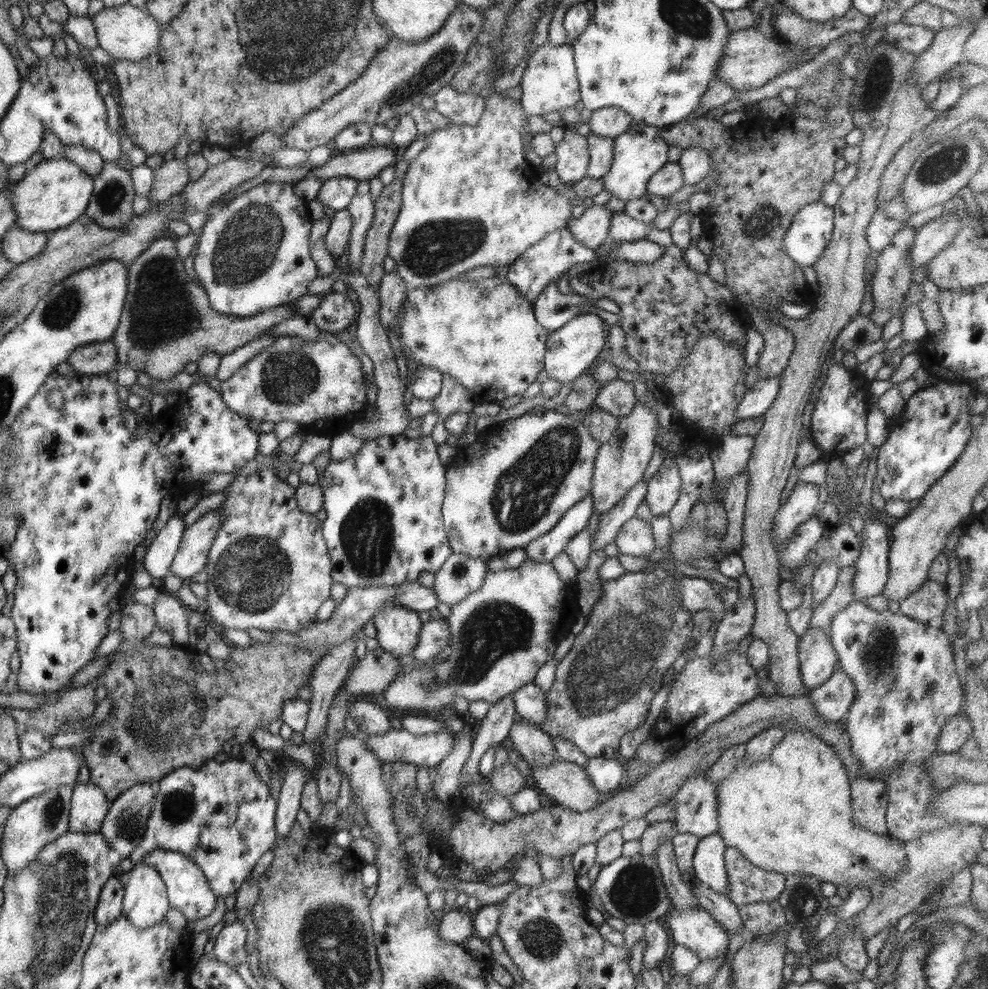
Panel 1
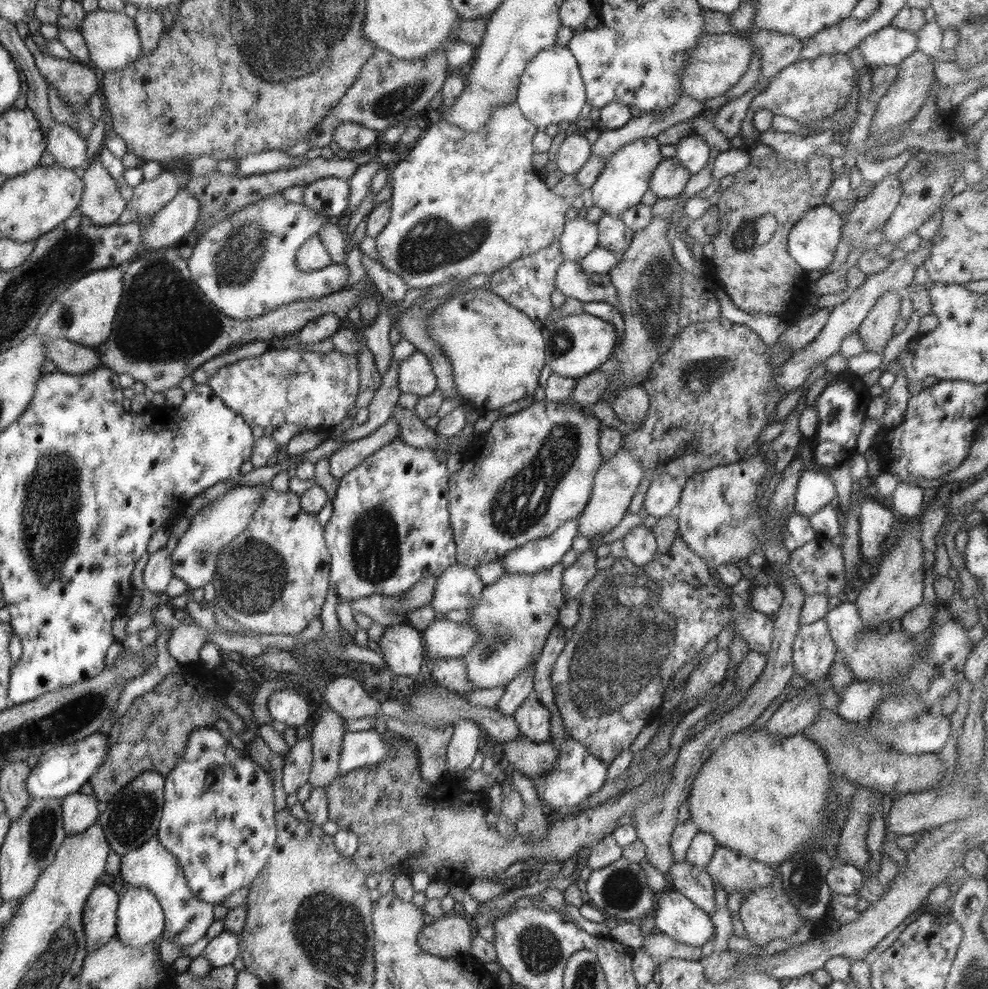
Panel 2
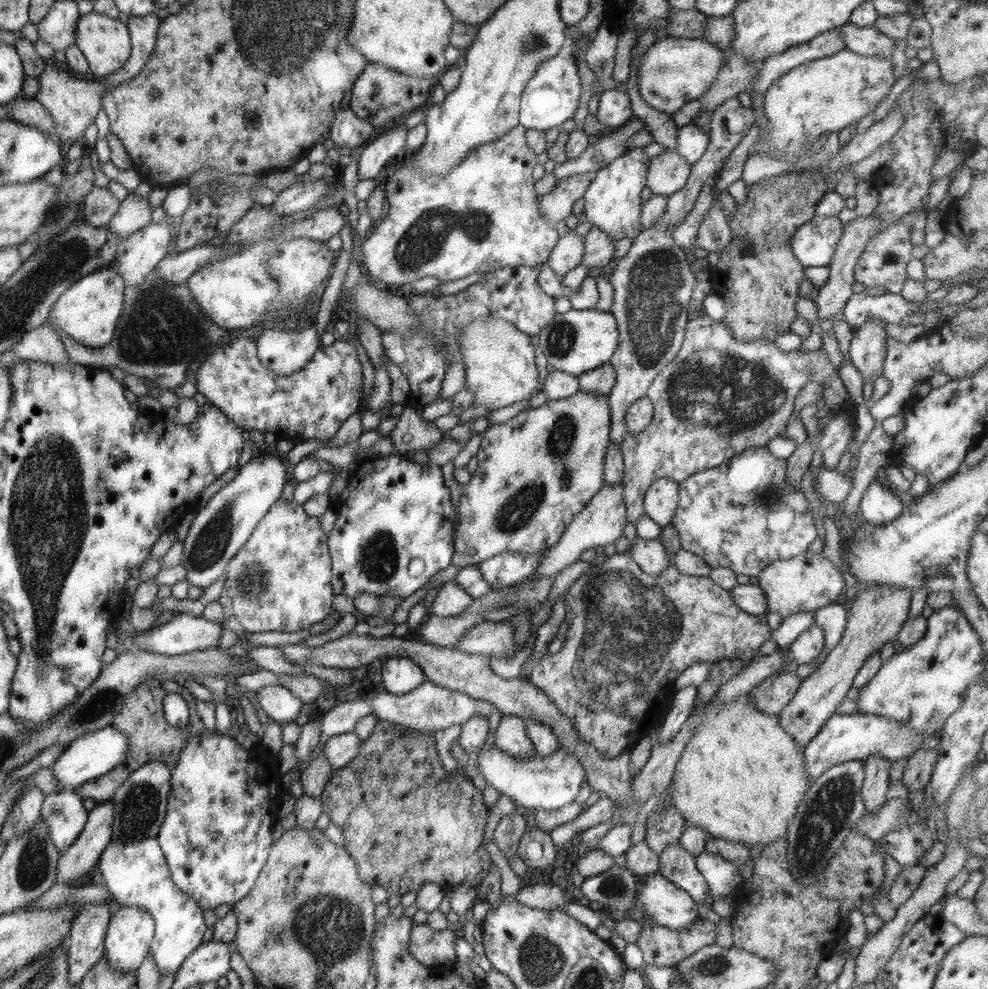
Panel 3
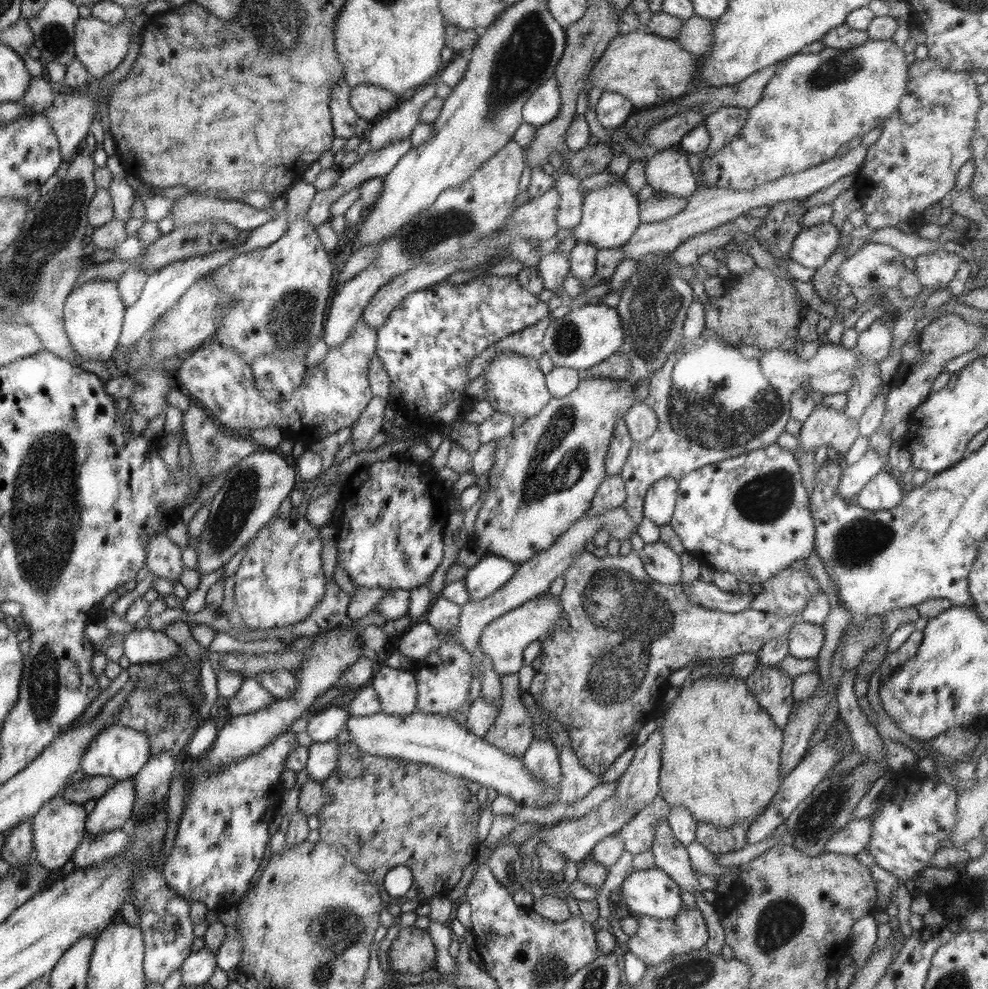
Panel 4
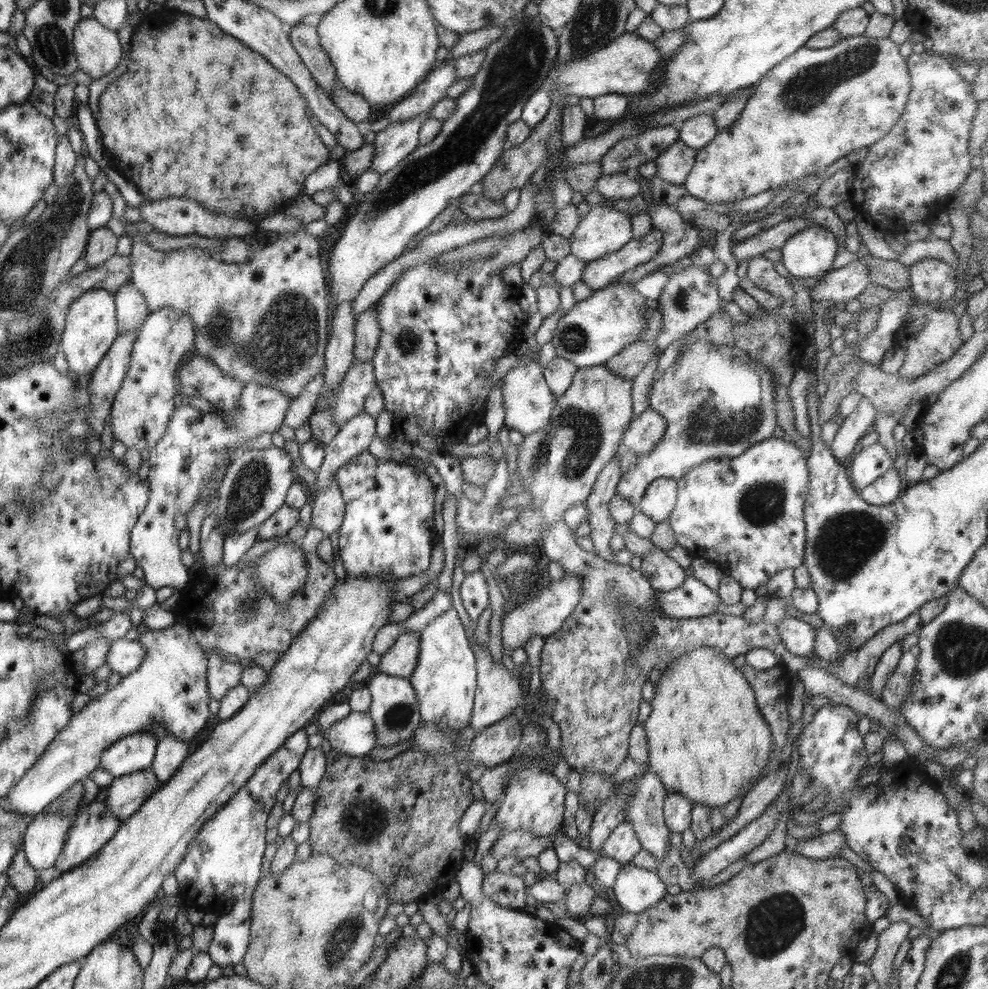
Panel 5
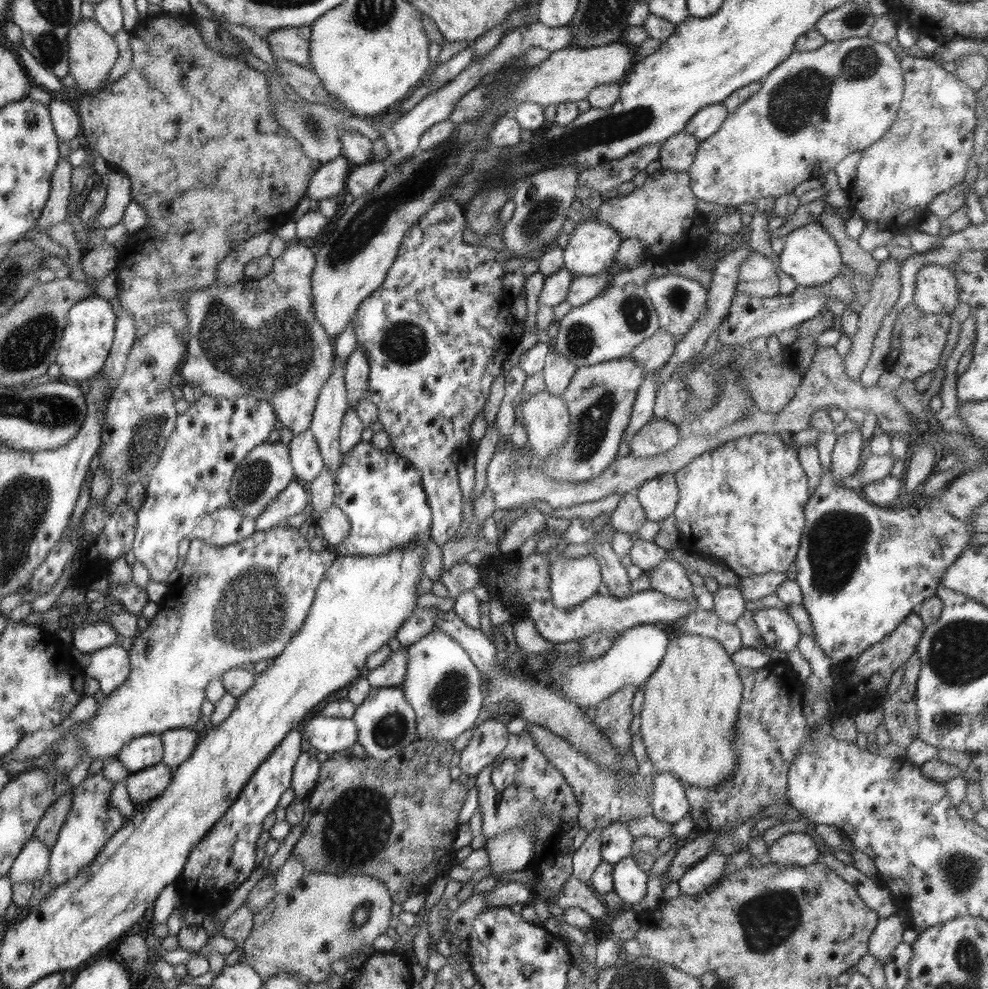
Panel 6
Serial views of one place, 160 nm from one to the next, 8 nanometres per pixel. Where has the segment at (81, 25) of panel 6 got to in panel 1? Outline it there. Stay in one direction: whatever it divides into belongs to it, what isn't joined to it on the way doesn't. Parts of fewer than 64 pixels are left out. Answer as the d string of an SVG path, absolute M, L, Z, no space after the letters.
M127 2L122 6L101 10L91 18L91 21L96 28L97 46L106 50L113 61L130 60L138 62L146 57L155 57L159 49L159 41L162 39L162 26L147 9L141 10Z

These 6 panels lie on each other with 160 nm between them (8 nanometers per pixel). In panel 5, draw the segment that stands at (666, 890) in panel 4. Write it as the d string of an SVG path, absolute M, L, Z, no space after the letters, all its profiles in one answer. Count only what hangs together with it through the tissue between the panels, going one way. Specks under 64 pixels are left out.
M629 863L622 865L610 893L617 910L640 914L643 910L657 903L667 893L666 887L656 870L643 870Z

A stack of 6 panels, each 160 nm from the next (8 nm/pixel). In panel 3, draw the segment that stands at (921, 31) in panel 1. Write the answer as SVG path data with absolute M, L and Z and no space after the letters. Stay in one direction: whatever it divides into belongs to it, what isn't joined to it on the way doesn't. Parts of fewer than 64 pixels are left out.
M848 22L839 27L846 49L860 56L891 56L899 41L888 38L876 27L859 27Z

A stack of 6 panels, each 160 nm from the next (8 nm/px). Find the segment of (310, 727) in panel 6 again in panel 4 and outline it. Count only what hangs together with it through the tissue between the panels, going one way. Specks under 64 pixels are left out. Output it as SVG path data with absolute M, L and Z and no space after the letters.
M415 711L404 717L383 713L372 714L368 717L350 716L346 728L350 733L350 743L358 747L360 753L431 765L460 779L468 779L474 783L480 783L484 787L494 788L498 795L506 795L521 806L548 806L559 800L556 787L544 785L534 775L530 775L528 769L524 767L522 759L512 757L488 744L484 738L471 734L451 716L425 714L421 711Z

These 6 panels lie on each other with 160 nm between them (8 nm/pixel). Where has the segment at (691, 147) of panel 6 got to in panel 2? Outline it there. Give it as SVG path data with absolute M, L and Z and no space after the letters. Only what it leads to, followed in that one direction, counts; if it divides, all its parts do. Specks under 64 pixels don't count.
M666 157L653 170L649 188L658 198L681 196L691 172L676 157Z

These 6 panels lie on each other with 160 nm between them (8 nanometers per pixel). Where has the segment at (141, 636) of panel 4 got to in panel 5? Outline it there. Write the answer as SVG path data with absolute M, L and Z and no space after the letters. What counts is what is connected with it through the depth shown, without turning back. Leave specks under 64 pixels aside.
M126 637L112 641L105 656L105 663L114 674L125 677L132 674L142 664L145 650L140 641L130 641Z

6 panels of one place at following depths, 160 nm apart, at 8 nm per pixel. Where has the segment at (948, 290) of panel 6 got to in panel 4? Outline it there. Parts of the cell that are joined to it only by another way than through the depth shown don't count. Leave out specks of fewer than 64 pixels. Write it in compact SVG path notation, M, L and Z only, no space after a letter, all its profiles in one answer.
M944 249L914 257L920 285L926 289L945 289L959 271L961 258Z

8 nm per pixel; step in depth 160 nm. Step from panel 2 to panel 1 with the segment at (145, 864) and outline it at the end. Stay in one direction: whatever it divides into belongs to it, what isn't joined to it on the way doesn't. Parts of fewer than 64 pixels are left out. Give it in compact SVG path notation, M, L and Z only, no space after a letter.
M164 849L154 850L154 852L144 856L141 862L156 866L159 875L163 877L164 884L167 885L168 892L171 893L172 908L180 910L187 918L188 923L212 914L218 896L211 888L206 873L200 869L200 866L196 865L196 862L192 861L192 858L188 858L182 853L170 852Z

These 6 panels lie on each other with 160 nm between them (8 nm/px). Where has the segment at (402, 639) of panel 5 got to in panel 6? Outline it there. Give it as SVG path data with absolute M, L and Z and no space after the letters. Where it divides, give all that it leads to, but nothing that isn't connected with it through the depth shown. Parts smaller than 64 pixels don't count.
M402 646L400 650L392 652L388 660L382 666L370 669L367 679L374 688L385 686L401 686L404 676L407 675L407 647Z

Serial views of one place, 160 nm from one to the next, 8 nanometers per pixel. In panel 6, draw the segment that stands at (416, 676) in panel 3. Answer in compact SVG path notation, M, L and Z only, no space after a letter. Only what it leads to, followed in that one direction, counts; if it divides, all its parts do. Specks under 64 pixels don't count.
M400 686L372 687L368 698L357 706L353 718L358 731L358 744L364 747L365 756L372 757L377 762L384 762L400 754L408 744L417 740L416 712L408 704Z

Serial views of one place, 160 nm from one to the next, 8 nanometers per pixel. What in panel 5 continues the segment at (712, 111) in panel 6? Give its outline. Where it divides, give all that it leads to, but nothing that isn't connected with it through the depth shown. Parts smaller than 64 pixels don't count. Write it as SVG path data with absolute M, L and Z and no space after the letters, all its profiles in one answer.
M713 113L699 114L681 123L679 139L699 151L712 142L718 131Z

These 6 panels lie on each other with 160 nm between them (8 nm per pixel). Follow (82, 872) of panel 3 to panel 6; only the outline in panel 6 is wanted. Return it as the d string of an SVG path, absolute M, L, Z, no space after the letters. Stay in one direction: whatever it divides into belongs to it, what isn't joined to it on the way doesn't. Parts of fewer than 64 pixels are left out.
M159 763L155 767L130 774L124 784L134 806L147 804L163 795L171 785L175 770L176 768L170 768L164 763Z

